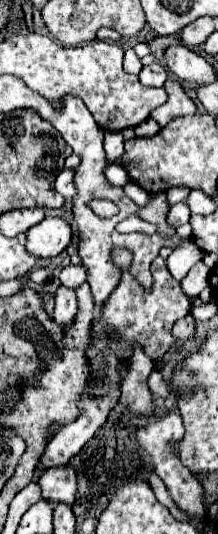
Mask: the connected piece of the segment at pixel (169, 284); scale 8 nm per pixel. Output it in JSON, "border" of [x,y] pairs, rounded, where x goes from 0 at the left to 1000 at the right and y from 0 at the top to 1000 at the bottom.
{"border":[[[720,481],[693,493],[693,511],[702,511],[702,541],[683,549],[665,549],[628,526],[564,511],[546,537],[509,549],[500,564],[472,571],[463,579],[463,594],[436,597],[427,605],[427,635],[417,646],[399,654],[399,669],[417,676],[427,687],[427,710],[436,721],[417,728],[399,728],[408,747],[390,743],[362,755],[372,766],[372,781],[344,785],[335,792],[298,796],[252,818],[243,826],[216,830],[206,848],[188,856],[206,875],[252,875],[252,871],[298,871],[317,867],[317,860],[335,852],[353,852],[353,845],[436,815],[436,807],[482,792],[482,781],[500,777],[500,770],[518,766],[518,758],[546,747],[546,706],[555,706],[555,691],[564,691],[564,676],[601,665],[601,646],[610,639],[638,639],[665,654],[665,661],[711,676],[729,669],[748,669],[748,661],[803,642],[803,635],[784,631],[784,612],[812,597],[849,594],[867,586],[867,556],[830,545],[821,526],[784,519],[757,485]]]}

